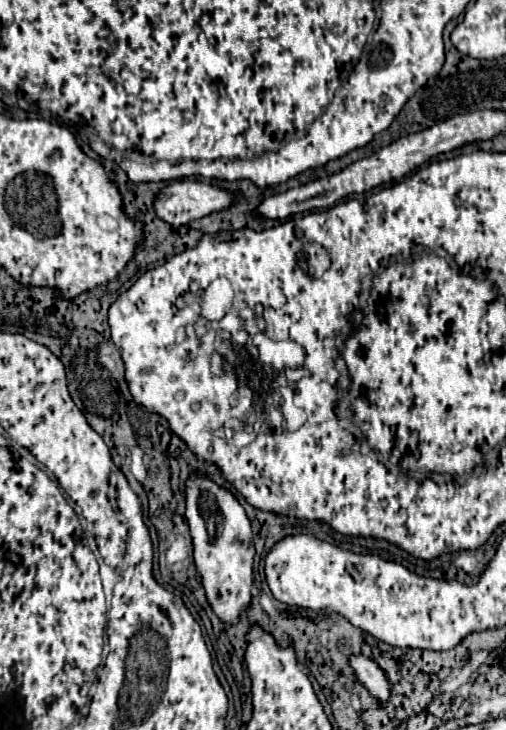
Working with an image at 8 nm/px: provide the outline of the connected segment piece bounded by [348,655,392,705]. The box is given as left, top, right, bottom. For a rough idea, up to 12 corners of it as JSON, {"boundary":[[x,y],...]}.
{"boundary":[[350,655],[360,685],[378,705],[386,705],[392,683],[380,665],[364,655]]}

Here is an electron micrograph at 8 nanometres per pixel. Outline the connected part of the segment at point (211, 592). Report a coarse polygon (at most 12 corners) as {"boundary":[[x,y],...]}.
{"boundary":[[186,483],[186,521],[206,599],[236,625],[256,551],[232,493]]}

